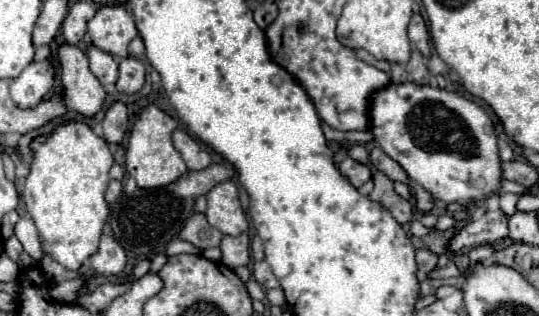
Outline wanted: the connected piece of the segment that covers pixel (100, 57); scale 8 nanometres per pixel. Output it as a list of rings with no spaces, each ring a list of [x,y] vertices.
[[[89,46],[89,68],[91,72],[95,74],[95,78],[107,86],[107,84],[115,84],[117,76],[119,76],[119,70],[117,70],[117,58],[113,58],[111,54],[95,48],[95,46]]]

